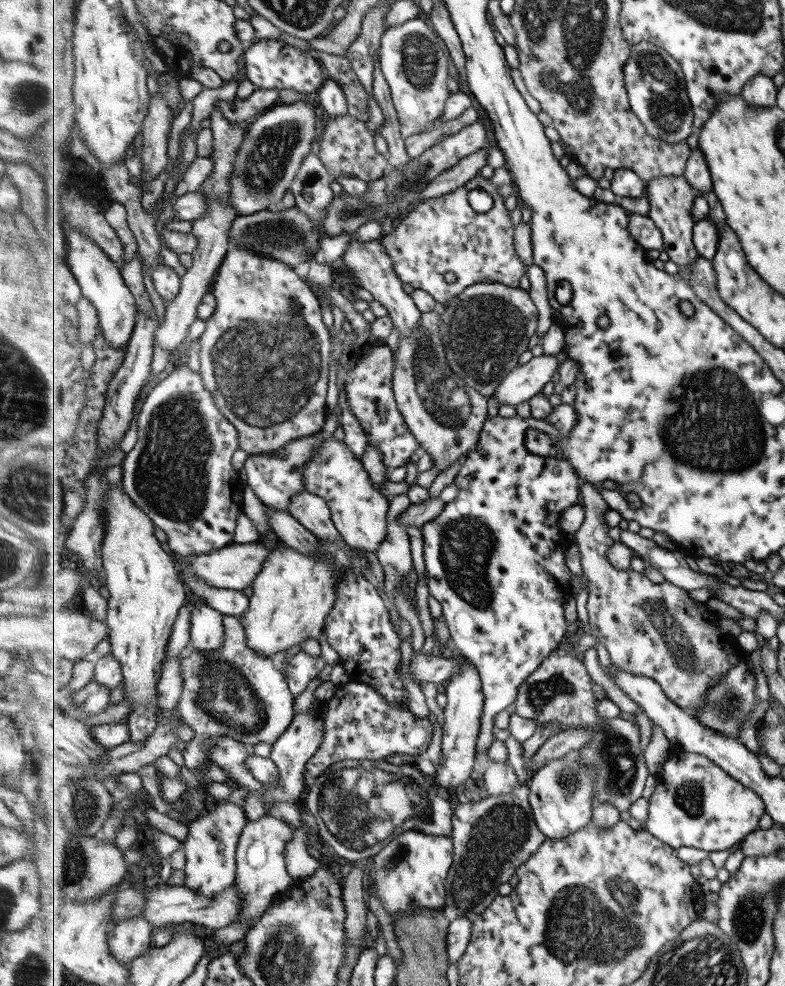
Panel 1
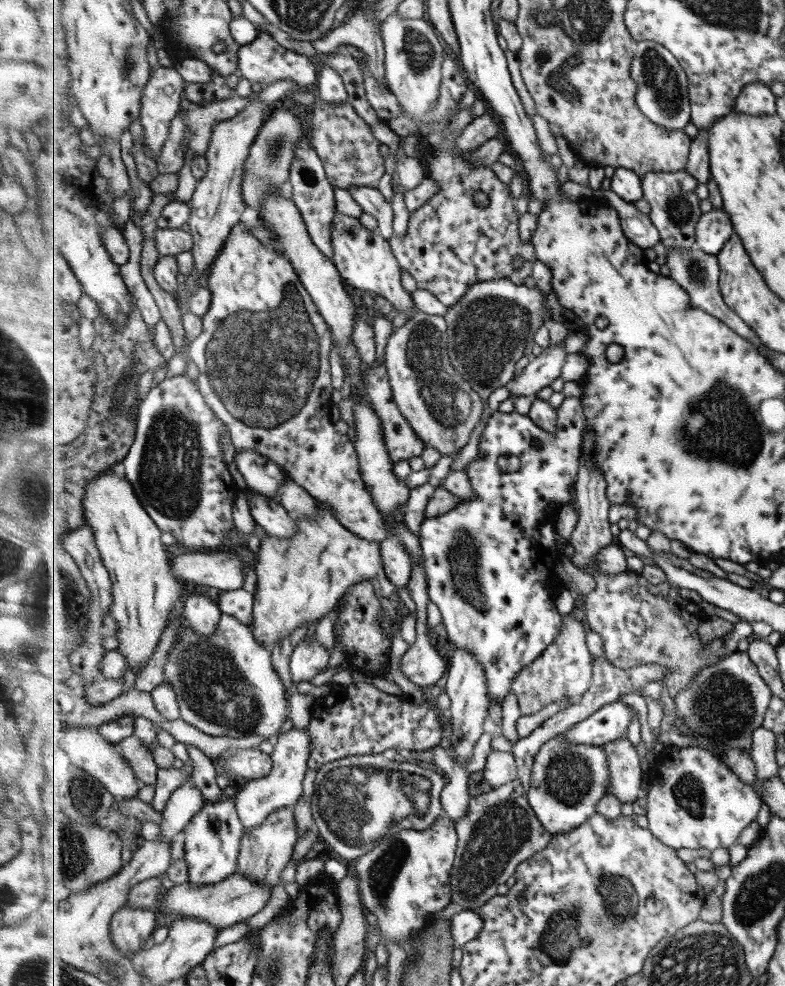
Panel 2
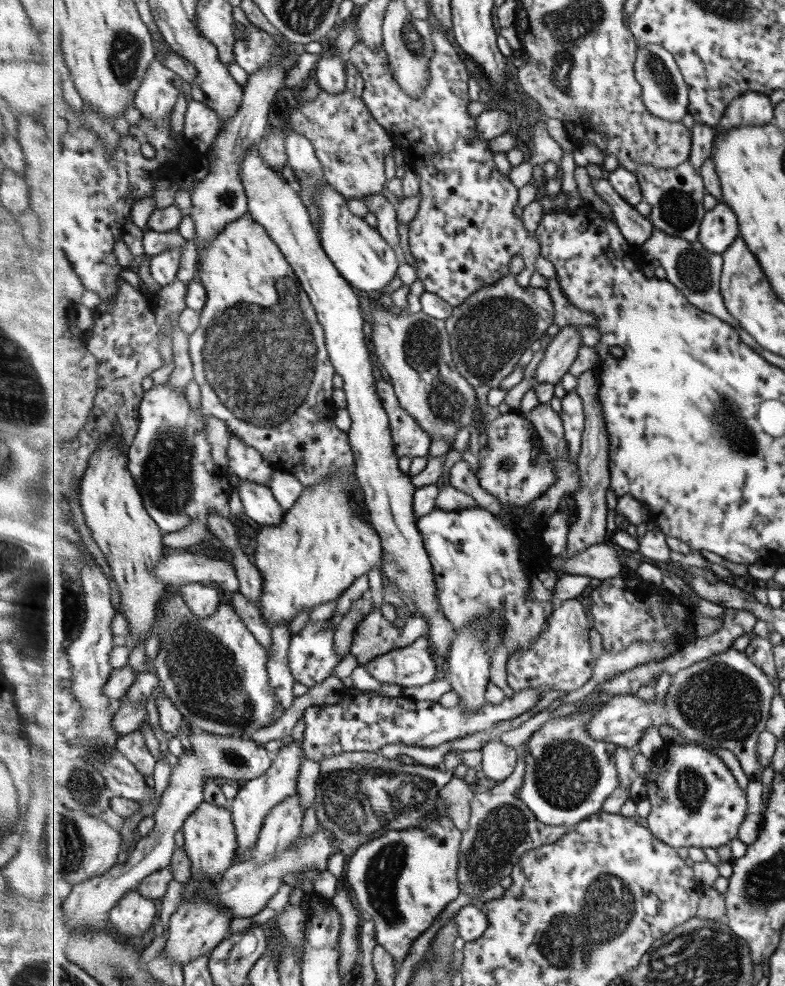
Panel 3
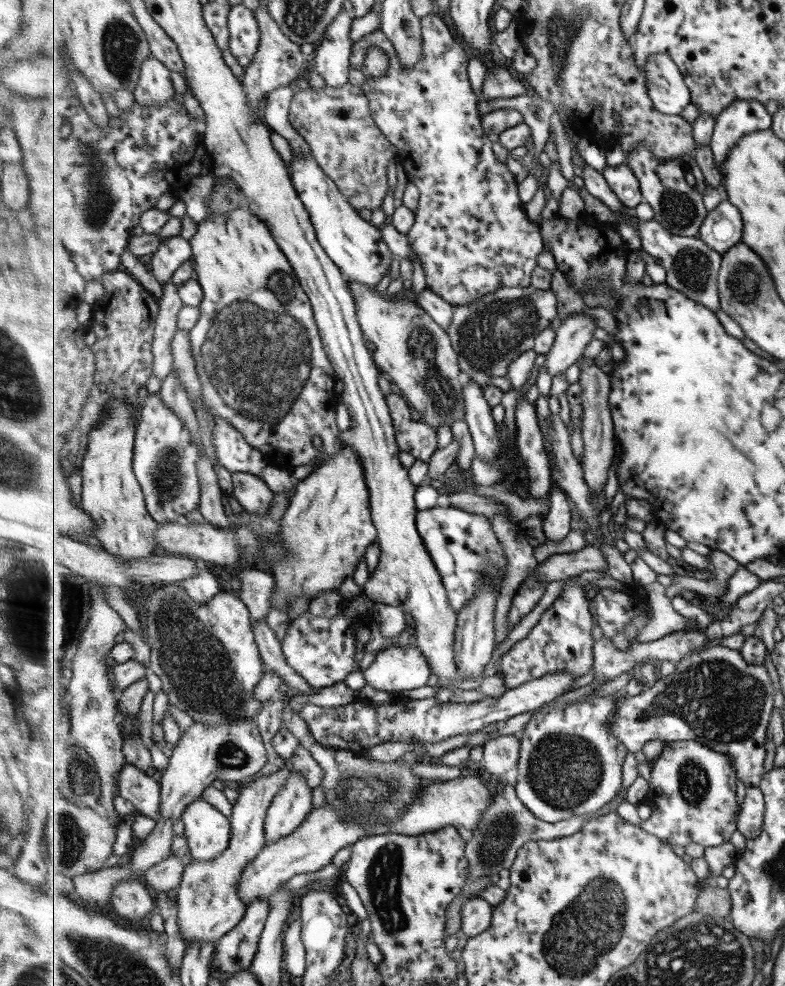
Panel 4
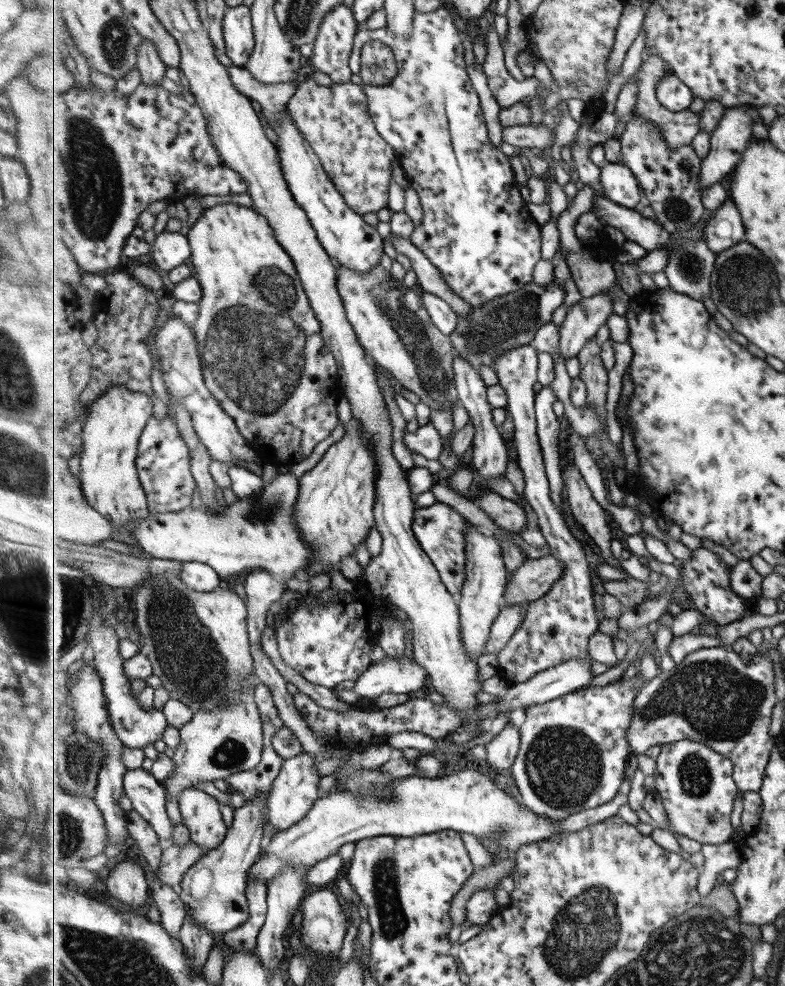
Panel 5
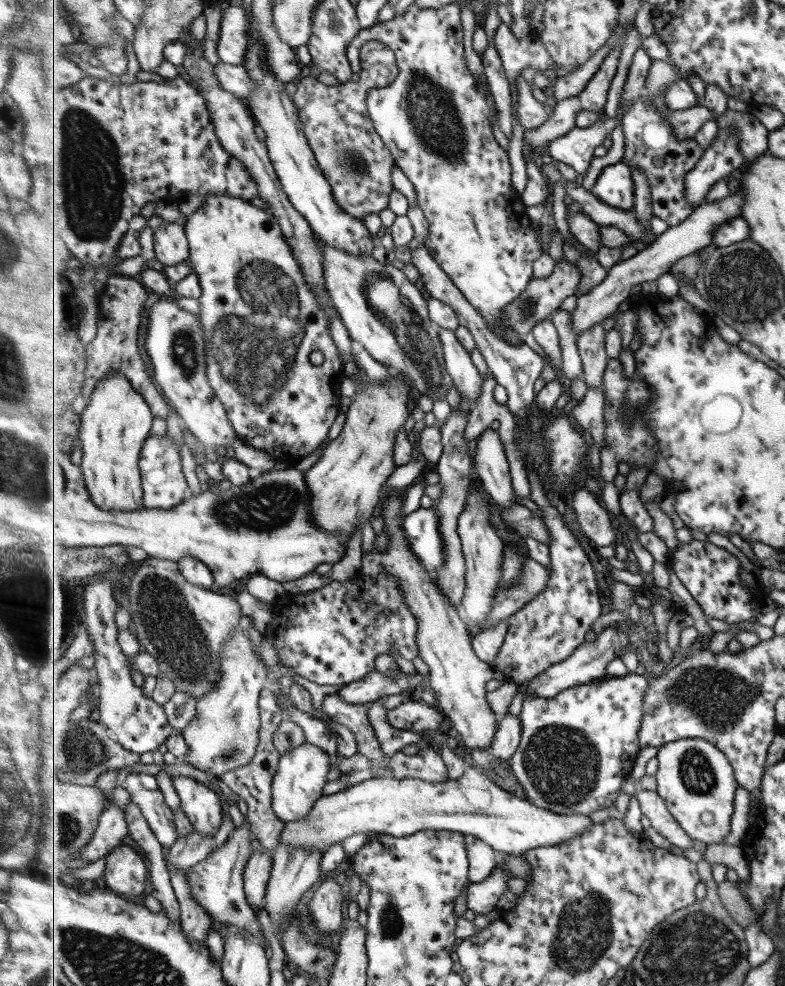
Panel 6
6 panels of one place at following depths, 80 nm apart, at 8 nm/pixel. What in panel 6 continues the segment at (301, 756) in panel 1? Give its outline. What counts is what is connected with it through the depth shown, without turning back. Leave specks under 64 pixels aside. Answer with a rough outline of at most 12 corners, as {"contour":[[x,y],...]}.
{"contour":[[251,822],[188,870],[215,922],[251,932],[269,952],[245,892]]}

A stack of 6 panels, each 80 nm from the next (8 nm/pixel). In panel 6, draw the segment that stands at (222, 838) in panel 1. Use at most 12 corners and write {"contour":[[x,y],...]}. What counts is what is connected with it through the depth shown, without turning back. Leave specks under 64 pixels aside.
{"contour":[[190,775],[175,776],[181,809],[201,835],[223,824],[221,800]]}

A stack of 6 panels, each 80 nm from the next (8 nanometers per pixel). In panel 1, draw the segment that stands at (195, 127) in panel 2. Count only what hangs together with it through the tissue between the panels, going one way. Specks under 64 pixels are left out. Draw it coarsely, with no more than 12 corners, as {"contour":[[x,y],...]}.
{"contour":[[257,88],[249,98],[216,101],[231,122],[255,120],[275,106],[279,90]]}

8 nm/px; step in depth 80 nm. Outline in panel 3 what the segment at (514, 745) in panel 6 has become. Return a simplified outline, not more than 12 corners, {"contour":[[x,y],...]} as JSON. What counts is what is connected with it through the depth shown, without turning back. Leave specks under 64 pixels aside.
{"contour":[[502,740],[482,748],[480,770],[494,782],[509,779],[520,752]]}

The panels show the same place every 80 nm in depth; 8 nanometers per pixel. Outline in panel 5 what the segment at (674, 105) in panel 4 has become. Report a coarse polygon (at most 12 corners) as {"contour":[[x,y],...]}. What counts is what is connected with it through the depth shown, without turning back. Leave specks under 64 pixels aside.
{"contour":[[676,74],[658,82],[658,99],[681,112],[695,100],[694,91]]}

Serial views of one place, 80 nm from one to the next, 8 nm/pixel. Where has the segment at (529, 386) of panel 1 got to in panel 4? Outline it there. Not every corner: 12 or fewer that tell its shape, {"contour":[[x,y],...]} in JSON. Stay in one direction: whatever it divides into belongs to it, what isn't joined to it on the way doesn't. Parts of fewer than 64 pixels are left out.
{"contour":[[573,314],[556,330],[545,357],[551,377],[581,360],[597,330],[595,320]]}

